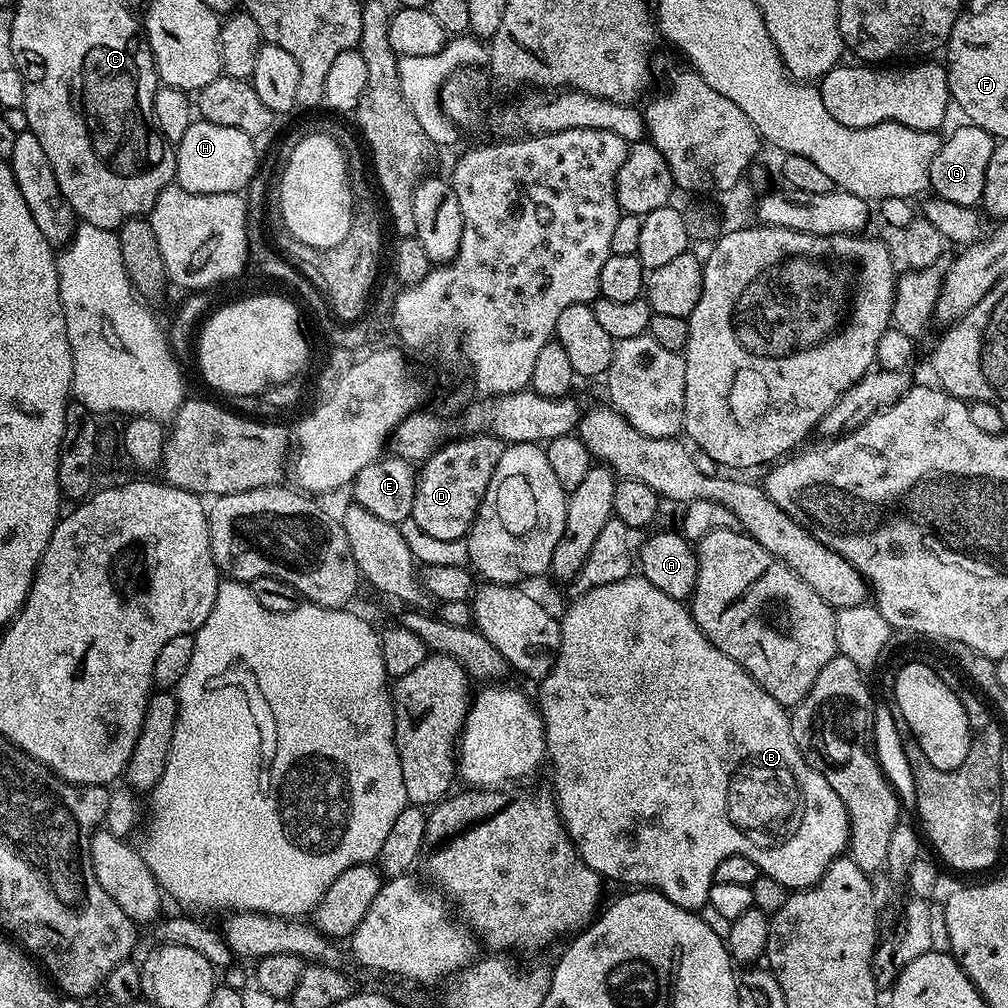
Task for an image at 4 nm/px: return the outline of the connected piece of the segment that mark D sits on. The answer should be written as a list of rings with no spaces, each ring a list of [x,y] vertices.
[[[468,434],[452,439],[441,444],[433,456],[419,465],[410,519],[418,522],[430,538],[462,540],[472,529],[482,498],[490,486],[490,478],[494,478],[494,466],[498,466],[505,445],[491,434]]]

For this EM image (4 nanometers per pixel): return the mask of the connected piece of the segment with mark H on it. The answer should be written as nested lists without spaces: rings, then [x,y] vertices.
[[[193,119],[190,130],[175,145],[175,183],[190,194],[243,193],[258,171],[256,144],[253,137],[234,130],[234,126],[214,126],[209,120]]]

